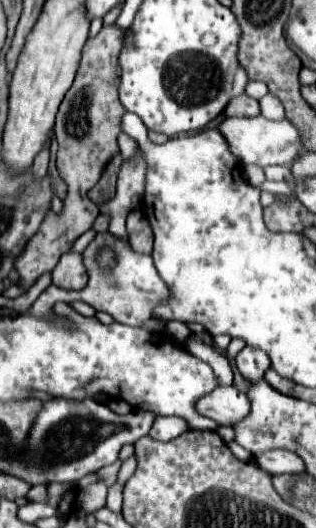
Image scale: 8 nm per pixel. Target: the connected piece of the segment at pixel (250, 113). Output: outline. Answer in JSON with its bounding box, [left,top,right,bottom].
[225,94,259,118]

